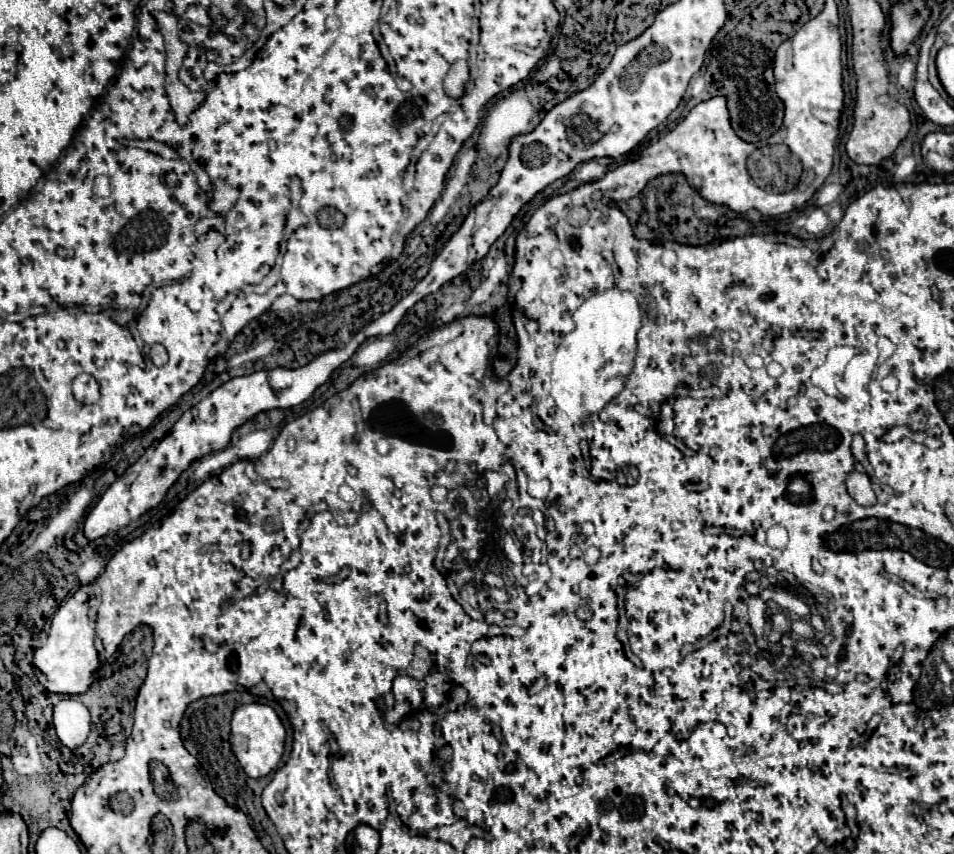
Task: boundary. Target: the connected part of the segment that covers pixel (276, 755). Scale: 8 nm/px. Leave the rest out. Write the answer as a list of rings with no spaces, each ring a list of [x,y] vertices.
[[[249,703],[235,709],[231,719],[231,751],[235,753],[237,761],[245,769],[245,773],[253,779],[265,777],[276,770],[281,763],[285,745],[285,727],[277,713],[263,703]]]

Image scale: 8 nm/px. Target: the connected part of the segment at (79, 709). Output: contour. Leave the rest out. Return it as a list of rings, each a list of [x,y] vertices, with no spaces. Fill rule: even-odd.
[[[61,699],[53,707],[53,725],[61,743],[69,749],[77,749],[89,735],[89,711],[75,699]]]

